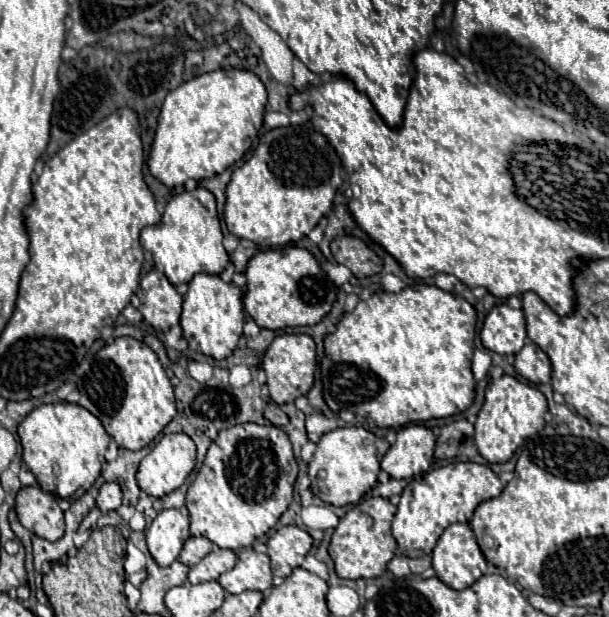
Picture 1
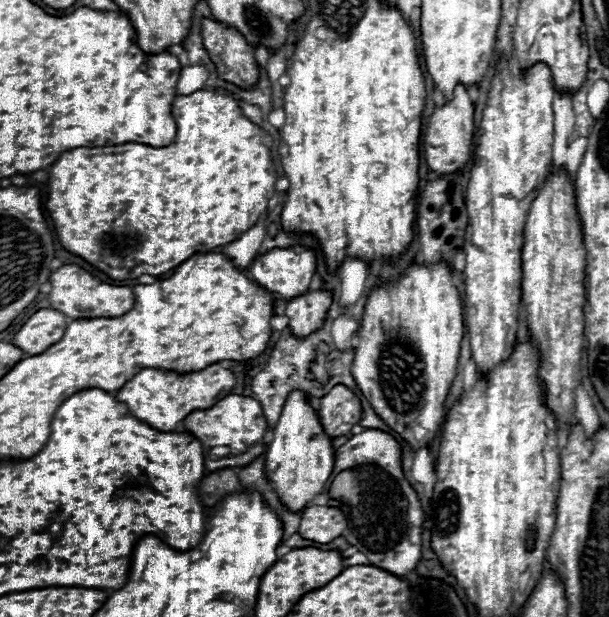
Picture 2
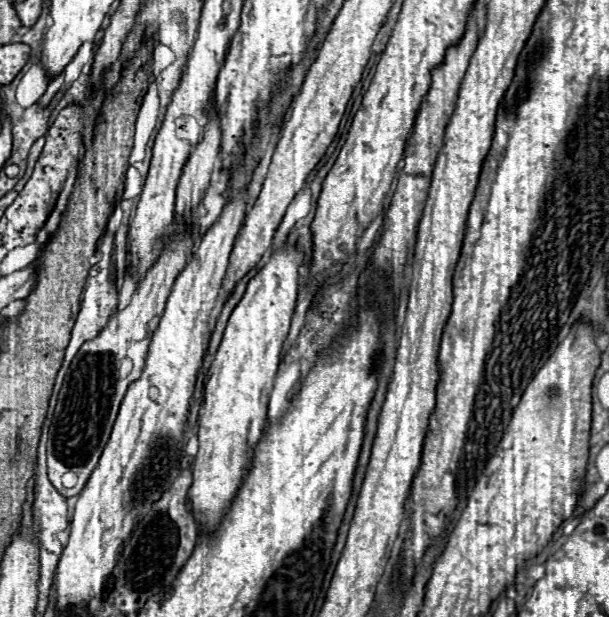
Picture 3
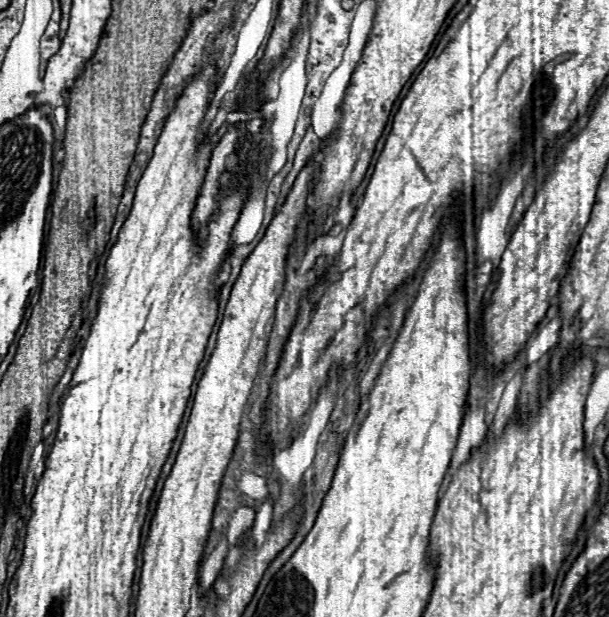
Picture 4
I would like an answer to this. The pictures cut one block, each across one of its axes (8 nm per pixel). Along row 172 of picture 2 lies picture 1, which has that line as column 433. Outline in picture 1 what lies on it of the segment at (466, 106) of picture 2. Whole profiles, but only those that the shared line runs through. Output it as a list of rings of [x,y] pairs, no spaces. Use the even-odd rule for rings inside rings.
[[[410,424],[410,426],[404,426],[402,430],[398,430],[398,438],[396,442],[388,448],[388,452],[384,454],[382,462],[380,462],[380,468],[384,472],[390,474],[390,478],[412,478],[412,476],[418,476],[418,474],[424,474],[430,464],[432,464],[432,454],[434,454],[434,444],[436,444],[436,438],[434,434],[424,428],[424,426],[418,426],[418,424]]]

